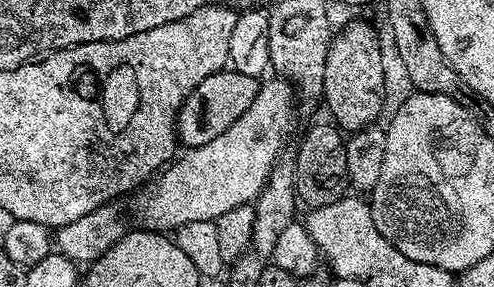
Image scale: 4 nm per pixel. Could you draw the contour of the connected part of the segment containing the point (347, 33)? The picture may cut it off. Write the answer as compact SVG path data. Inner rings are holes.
M353 18L344 28L333 35L332 45L326 54L323 103L328 103L328 112L337 128L351 134L375 125L384 108L384 56L380 53L380 40L376 32L364 20Z

